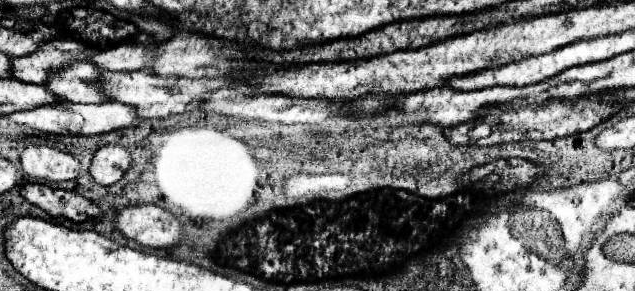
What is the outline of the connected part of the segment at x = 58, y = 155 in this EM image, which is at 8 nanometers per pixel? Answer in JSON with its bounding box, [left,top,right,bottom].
[21,145,81,181]

